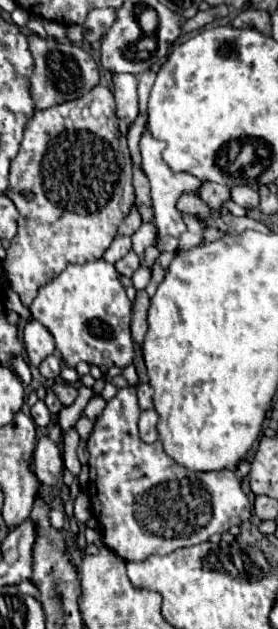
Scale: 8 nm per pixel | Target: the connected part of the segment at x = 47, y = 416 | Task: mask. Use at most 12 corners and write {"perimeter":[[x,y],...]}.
{"perimeter":[[43,401],[31,407],[31,417],[39,427],[51,423],[51,413]]}

